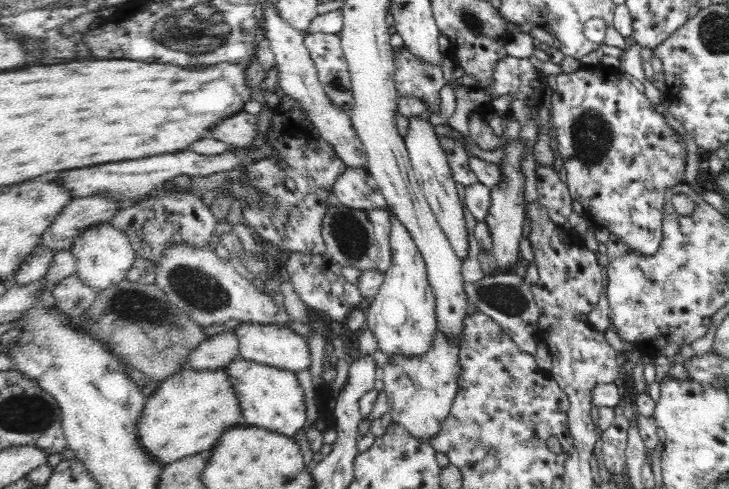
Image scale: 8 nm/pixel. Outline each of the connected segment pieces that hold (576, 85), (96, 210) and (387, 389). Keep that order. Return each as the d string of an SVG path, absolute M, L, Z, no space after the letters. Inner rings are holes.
M599 62L590 67L582 66L576 72L558 74L556 78L557 89L553 91L553 95L551 96L552 116L557 132L557 139L560 142L560 154L567 170L567 185L571 197L581 202L586 216L594 219L598 227L608 228L610 233L614 233L622 243L625 243L625 246L633 255L643 258L654 256L658 252L663 237L662 210L664 210L664 192L668 188L672 188L672 186L683 182L686 170L686 158L688 158L685 142L680 139L680 135L672 127L667 125L666 121L664 121L664 115L656 111L654 103L646 97L645 93L636 89L634 83L626 78L624 72L619 67L606 66Z
M88 196L72 199L62 212L41 232L37 246L50 250L69 250L78 231L94 223L109 221L124 204L113 202L105 196Z
M438 328L434 329L433 336L432 346L424 354L420 356L394 354L379 369L379 377L384 383L383 392L387 398L392 422L404 426L404 429L416 438L430 438L438 432L458 392L456 368L459 342L449 340L449 336Z

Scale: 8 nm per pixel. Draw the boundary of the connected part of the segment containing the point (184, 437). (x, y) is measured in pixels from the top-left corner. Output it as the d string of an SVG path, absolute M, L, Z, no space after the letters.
M180 370L157 385L146 397L134 434L143 452L160 466L208 451L224 429L242 424L240 405L223 370Z

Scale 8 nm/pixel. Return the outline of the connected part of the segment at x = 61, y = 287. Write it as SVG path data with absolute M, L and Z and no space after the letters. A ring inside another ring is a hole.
M76 273L53 285L51 292L56 300L56 307L70 318L80 316L94 302L97 293L84 284Z

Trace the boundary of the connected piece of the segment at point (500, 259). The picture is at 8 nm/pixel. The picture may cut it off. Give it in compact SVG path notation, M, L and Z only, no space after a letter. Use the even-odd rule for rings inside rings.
M515 139L507 145L506 153L505 165L500 166L502 184L498 188L491 189L492 204L485 220L490 227L490 233L492 233L492 253L495 256L498 268L504 273L506 273L506 270L512 270L514 266L518 266L522 260L520 239L522 238L522 223L525 218L523 201L525 177L520 169L520 156L523 156L524 149L520 142Z

